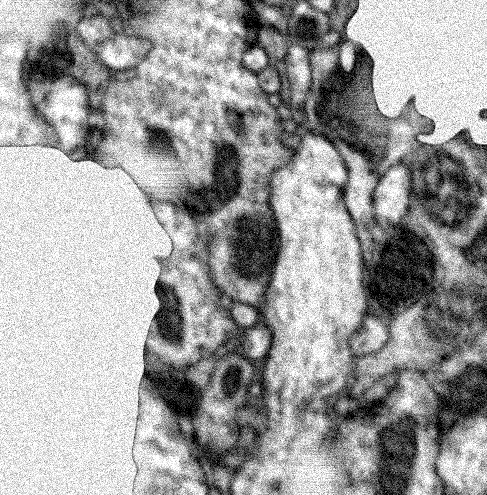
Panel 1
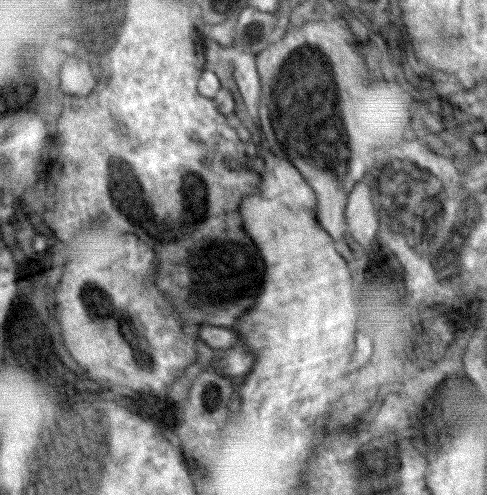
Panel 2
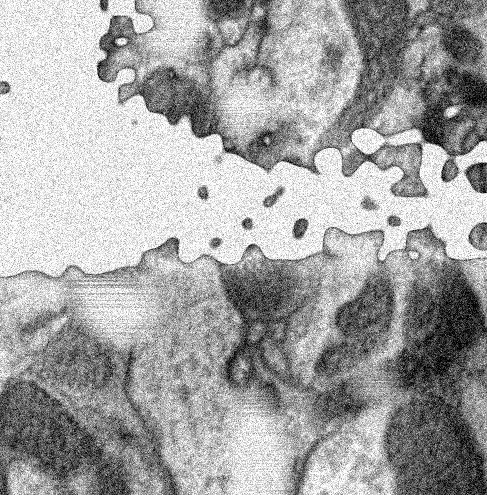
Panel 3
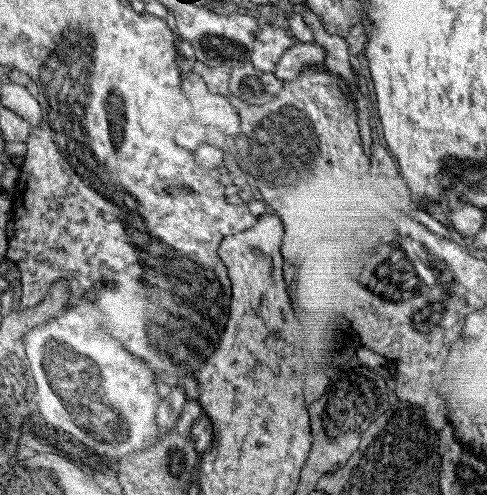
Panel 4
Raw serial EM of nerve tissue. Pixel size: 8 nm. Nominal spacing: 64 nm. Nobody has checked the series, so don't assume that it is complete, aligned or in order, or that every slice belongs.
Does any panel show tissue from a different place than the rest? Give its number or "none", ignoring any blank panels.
none

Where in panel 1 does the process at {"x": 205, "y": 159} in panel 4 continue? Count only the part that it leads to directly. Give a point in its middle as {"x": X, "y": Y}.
{"x": 269, "y": 81}

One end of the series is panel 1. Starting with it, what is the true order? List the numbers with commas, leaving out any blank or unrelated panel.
1, 2, 3, 4

